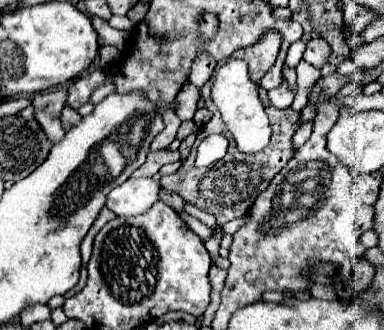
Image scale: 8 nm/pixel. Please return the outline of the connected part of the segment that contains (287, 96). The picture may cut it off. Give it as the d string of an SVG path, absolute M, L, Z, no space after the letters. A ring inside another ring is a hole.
M283 82L281 86L269 90L267 94L269 94L269 102L271 102L271 106L275 106L275 108L279 108L279 110L287 110L287 108L291 106L293 98L295 98L295 94L289 90L287 82Z

